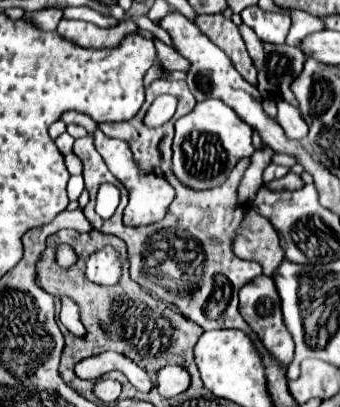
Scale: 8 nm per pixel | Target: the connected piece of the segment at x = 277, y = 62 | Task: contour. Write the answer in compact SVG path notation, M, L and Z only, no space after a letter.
M245 24L239 26L239 32L245 40L249 56L255 62L255 68L265 72L269 78L281 80L281 92L285 102L291 102L293 106L297 106L289 84L301 72L307 56L299 48L293 48L287 44L279 46L279 44L265 44L263 40L257 40L257 34Z

